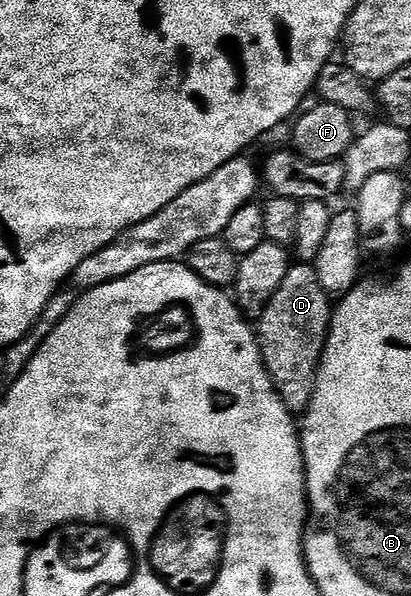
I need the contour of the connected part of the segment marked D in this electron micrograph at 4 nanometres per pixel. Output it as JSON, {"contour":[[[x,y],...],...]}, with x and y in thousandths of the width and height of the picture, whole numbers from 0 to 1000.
{"contour":[[[720,443],[703,451],[696,470],[628,537],[623,555],[642,611],[684,668],[715,695],[742,693],[762,664],[779,601],[813,525],[803,507],[803,497],[781,483],[766,448]]]}

